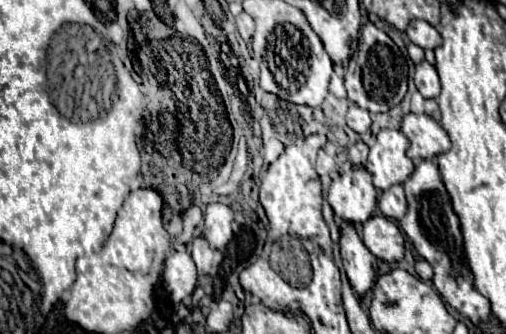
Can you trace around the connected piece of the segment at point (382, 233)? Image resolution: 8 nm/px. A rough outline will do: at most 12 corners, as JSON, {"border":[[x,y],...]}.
{"border":[[372,215],[362,241],[382,261],[404,257],[398,223]]}

